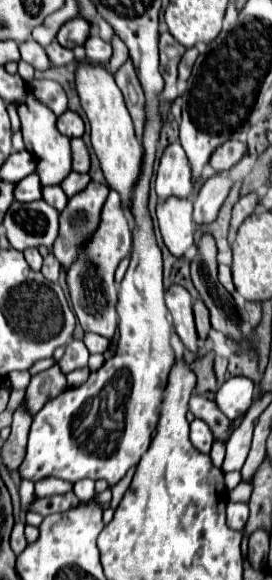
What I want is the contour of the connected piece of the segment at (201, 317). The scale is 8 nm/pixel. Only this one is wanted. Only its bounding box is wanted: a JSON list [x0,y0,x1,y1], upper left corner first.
[194,300,210,340]

